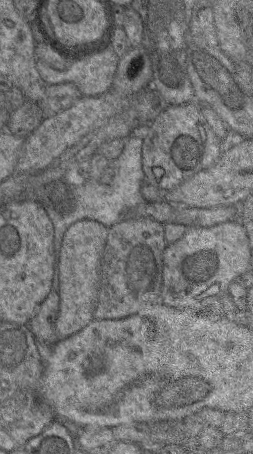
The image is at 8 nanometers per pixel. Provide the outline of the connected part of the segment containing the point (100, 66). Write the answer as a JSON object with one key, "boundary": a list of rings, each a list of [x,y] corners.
{"boundary":[[[112,48],[85,59],[70,63],[65,70],[56,70],[36,58],[37,69],[48,85],[73,83],[82,96],[97,97],[106,93],[112,86],[119,57]]]}

